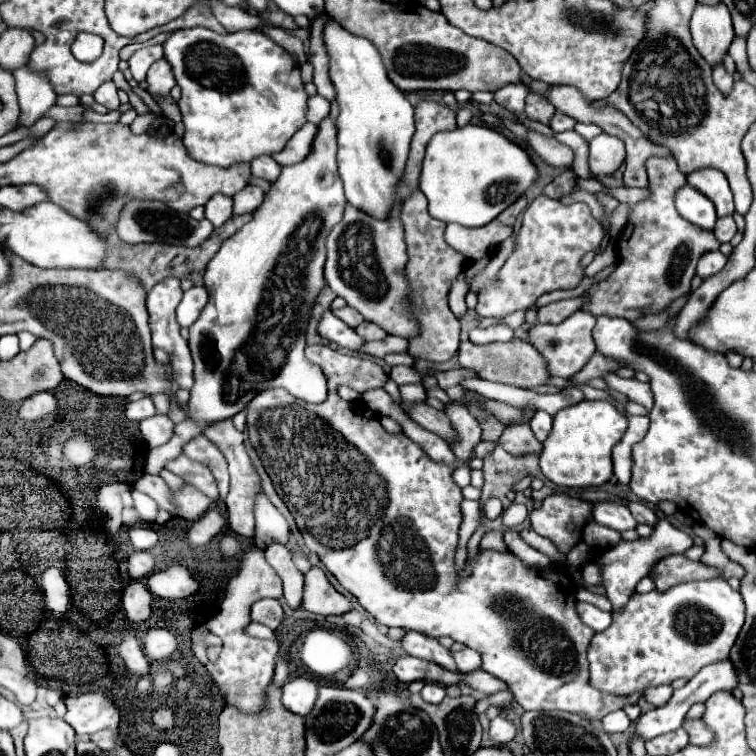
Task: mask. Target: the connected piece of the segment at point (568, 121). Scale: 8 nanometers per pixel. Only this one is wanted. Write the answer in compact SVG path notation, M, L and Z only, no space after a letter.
M555 111L555 115L551 117L551 123L549 123L549 127L551 127L553 131L569 131L573 125L575 125L573 119L567 117L567 115L561 113L561 111Z

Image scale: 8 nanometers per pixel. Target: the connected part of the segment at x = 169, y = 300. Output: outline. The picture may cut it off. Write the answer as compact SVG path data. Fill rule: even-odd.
M169 277L161 283L157 283L149 295L147 295L147 309L149 309L149 327L151 327L151 335L153 335L153 347L161 347L165 351L169 351L171 355L171 371L173 371L173 381L183 387L183 389L191 389L193 387L193 361L191 361L191 351L187 347L187 341L179 335L179 325L175 319L175 309L181 301L181 283L175 277Z

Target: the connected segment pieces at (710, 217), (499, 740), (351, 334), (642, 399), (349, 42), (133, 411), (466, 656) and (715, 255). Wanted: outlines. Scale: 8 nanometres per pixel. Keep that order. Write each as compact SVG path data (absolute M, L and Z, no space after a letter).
M683 185L675 193L675 207L681 217L691 221L693 225L711 231L715 227L715 205L705 197L699 189L691 189L691 185Z
M495 717L495 719L491 721L489 737L491 737L493 745L497 745L497 747L507 745L507 743L509 743L509 741L515 737L515 733L517 733L517 729L515 729L515 725L513 725L509 719Z
M325 311L321 315L321 321L317 325L317 333L323 339L331 341L335 347L343 347L343 349L349 349L349 351L355 351L355 349L359 349L363 345L363 339L355 333L355 329L345 325L331 311Z
M607 375L605 377L607 385L619 393L625 393L631 401L643 405L647 411L653 409L653 393L649 383L641 383L637 379L621 379L617 375Z
M327 19L323 29L323 41L329 53L329 77L337 91L337 103L339 103L339 117L337 117L337 163L339 163L339 175L345 185L345 197L351 205L365 211L371 217L385 219L389 217L389 211L393 207L395 199L395 187L397 181L405 169L405 161L409 155L409 143L415 133L413 123L413 105L405 99L405 93L401 93L387 77L381 55L377 53L377 47L371 41L365 41L341 25L337 21Z
M143 397L139 401L133 401L127 405L125 409L125 415L131 419L131 421L141 421L141 419L147 419L147 417L153 417L157 411L155 411L155 405L149 397Z
M463 649L463 651L451 653L451 655L453 655L455 665L457 665L457 669L461 673L471 673L471 671L475 671L475 669L481 667L481 657L473 649Z
M711 251L711 253L705 253L705 257L699 259L699 265L697 265L697 275L707 279L715 273L719 273L727 263L727 257L721 253L721 251Z

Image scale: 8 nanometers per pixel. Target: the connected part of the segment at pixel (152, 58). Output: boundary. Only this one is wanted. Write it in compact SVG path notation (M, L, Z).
M151 45L145 49L139 49L131 59L129 59L129 69L133 73L135 81L143 81L147 75L147 69L163 57L163 47L161 45Z

